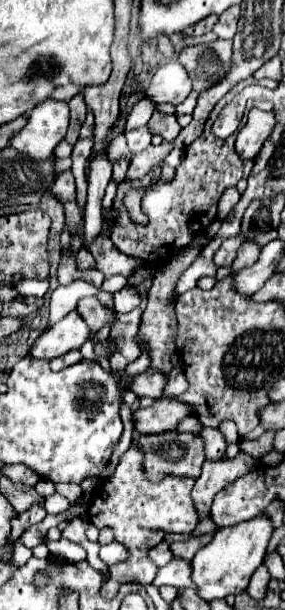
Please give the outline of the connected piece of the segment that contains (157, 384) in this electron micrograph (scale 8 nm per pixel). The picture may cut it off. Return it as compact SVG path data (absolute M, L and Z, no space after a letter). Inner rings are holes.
M147 370L141 372L139 376L135 376L135 380L131 380L129 390L133 394L141 396L149 396L149 398L159 398L163 394L163 386L167 382L167 376L157 372L157 370Z

